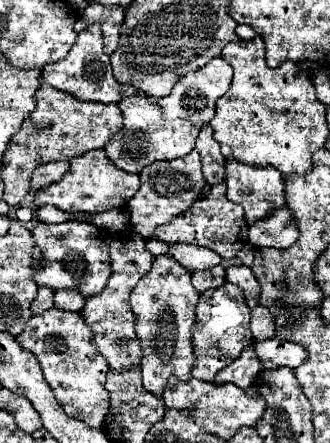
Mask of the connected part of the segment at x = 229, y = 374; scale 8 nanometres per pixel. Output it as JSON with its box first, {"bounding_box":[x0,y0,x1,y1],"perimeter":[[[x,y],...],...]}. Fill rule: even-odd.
{"bounding_box":[214,344,261,388],"perimeter":[[[251,344],[249,348],[245,348],[241,352],[241,356],[237,360],[233,360],[227,368],[218,372],[214,382],[218,384],[233,382],[239,388],[249,388],[253,384],[253,380],[257,378],[259,370],[261,370],[261,360],[255,354],[255,348]]]}

